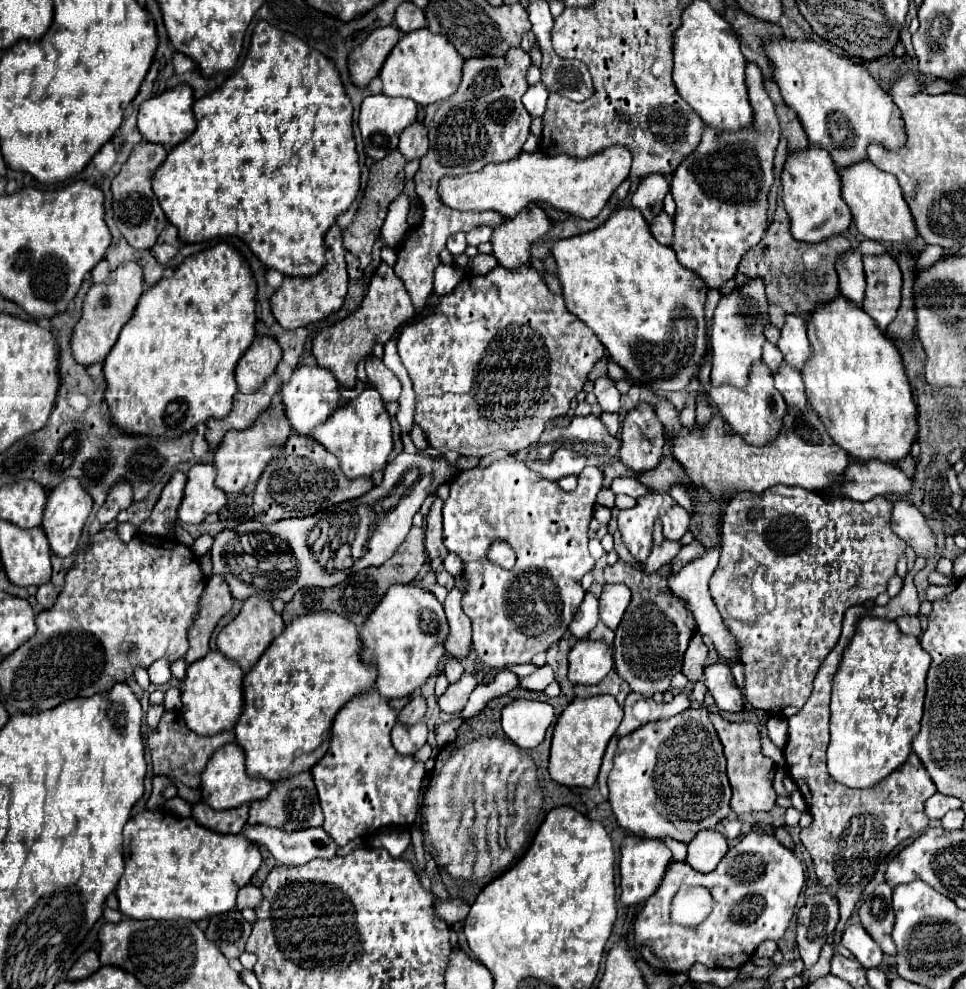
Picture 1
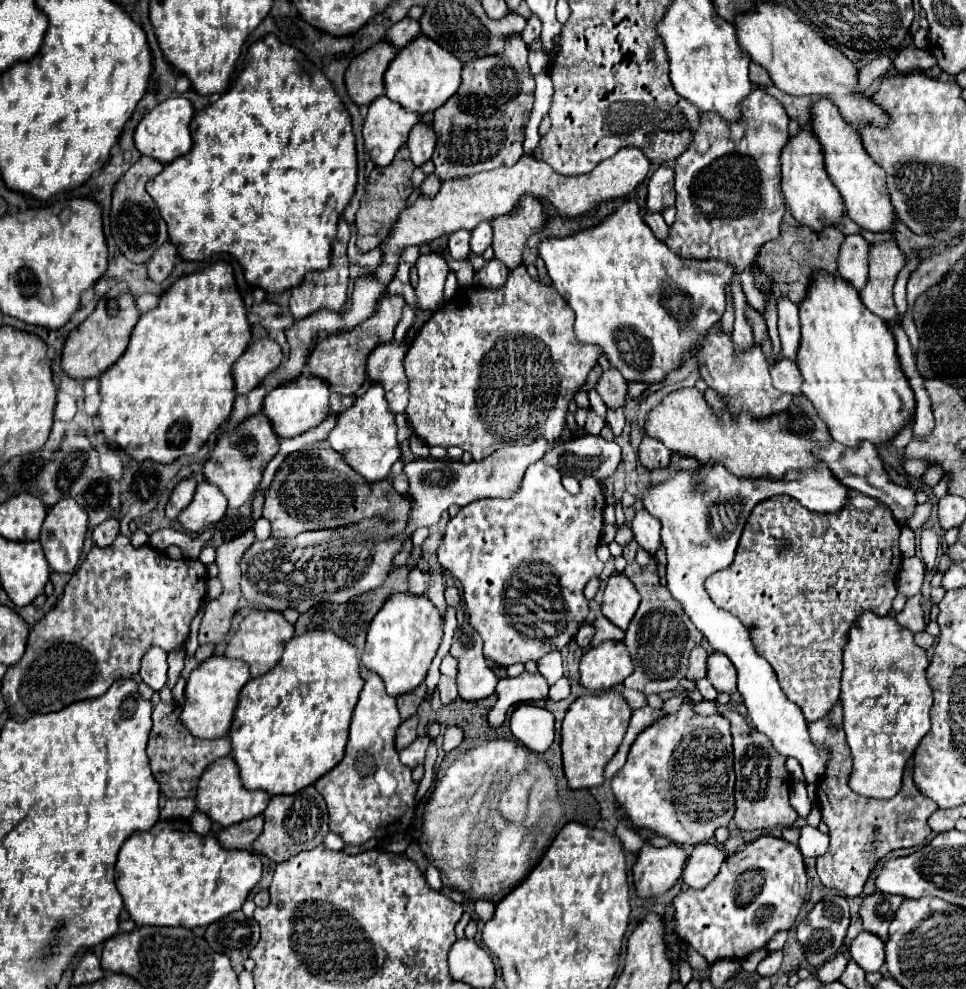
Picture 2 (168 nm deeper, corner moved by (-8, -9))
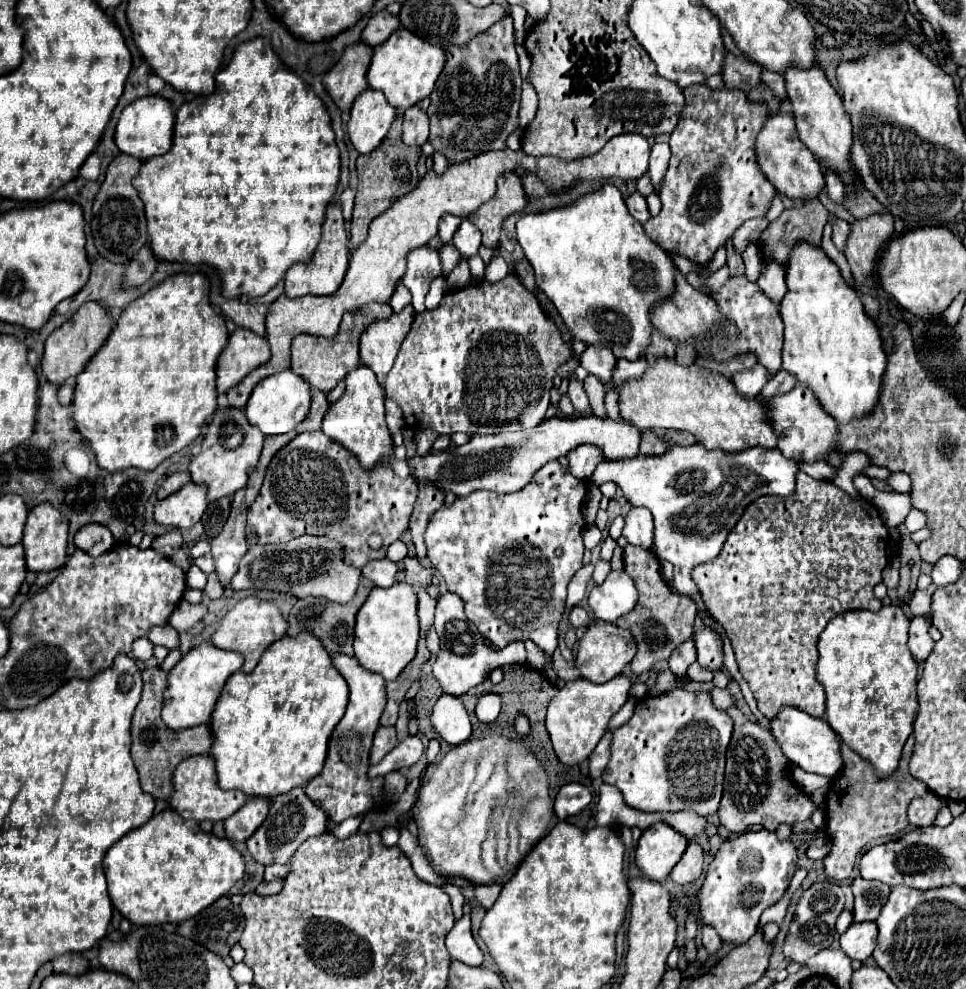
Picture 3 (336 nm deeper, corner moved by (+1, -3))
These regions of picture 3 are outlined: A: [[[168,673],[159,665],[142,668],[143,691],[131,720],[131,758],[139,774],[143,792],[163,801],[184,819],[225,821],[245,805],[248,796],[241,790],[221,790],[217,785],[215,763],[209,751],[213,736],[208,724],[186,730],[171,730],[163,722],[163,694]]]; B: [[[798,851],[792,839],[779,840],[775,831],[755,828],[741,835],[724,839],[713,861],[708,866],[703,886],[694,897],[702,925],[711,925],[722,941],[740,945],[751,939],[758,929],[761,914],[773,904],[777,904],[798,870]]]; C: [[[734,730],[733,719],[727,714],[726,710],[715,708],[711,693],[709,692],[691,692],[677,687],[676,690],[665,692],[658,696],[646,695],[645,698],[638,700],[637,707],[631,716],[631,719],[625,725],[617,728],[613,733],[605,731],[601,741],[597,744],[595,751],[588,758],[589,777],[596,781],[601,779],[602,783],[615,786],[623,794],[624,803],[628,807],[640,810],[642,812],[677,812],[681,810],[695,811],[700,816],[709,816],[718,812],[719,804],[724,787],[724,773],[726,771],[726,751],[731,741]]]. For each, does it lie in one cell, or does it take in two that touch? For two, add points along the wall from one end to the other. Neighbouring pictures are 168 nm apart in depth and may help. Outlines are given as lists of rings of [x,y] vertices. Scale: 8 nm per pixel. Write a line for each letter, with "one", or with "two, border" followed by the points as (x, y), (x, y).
A: two, border (208, 754), (190, 755), (174, 768), (171, 773), (173, 791), (167, 802)
B: one
C: two, border (612, 733), (608, 762), (600, 778)

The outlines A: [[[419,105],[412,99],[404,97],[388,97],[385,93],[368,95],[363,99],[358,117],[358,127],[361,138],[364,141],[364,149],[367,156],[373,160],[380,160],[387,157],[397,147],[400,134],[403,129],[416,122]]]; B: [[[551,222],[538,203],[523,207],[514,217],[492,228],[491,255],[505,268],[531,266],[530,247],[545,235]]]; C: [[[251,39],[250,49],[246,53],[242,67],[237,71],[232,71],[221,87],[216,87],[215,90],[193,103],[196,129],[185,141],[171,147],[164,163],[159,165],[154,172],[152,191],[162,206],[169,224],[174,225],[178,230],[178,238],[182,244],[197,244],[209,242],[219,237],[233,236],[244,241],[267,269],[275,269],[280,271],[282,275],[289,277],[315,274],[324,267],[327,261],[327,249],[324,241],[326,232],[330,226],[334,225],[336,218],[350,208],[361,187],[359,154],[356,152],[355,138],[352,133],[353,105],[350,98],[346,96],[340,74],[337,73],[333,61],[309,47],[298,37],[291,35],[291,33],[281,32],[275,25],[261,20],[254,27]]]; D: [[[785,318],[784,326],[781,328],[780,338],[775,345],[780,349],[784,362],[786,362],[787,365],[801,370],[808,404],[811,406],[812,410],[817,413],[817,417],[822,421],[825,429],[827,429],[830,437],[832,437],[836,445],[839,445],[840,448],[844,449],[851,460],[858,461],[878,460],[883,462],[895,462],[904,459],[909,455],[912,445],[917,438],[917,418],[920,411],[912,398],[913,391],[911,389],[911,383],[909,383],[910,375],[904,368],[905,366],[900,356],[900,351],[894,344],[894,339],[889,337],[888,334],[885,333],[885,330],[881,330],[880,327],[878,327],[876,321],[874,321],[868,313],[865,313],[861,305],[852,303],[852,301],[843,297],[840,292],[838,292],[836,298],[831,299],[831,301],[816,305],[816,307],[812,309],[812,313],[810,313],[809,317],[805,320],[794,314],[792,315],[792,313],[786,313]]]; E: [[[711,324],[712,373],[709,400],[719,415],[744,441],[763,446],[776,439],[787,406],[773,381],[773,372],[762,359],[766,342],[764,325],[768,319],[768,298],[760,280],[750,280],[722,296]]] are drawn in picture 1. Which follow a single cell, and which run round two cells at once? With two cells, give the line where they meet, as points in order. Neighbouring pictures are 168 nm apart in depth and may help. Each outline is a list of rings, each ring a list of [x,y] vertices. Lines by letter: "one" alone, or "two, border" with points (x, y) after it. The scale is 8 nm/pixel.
A: one
B: one
C: one
D: two, border (805, 320), (806, 336), (811, 349), (803, 367), (800, 369)
E: two, border (760, 360), (749, 369), (747, 381), (742, 386), (731, 384), (712, 386)

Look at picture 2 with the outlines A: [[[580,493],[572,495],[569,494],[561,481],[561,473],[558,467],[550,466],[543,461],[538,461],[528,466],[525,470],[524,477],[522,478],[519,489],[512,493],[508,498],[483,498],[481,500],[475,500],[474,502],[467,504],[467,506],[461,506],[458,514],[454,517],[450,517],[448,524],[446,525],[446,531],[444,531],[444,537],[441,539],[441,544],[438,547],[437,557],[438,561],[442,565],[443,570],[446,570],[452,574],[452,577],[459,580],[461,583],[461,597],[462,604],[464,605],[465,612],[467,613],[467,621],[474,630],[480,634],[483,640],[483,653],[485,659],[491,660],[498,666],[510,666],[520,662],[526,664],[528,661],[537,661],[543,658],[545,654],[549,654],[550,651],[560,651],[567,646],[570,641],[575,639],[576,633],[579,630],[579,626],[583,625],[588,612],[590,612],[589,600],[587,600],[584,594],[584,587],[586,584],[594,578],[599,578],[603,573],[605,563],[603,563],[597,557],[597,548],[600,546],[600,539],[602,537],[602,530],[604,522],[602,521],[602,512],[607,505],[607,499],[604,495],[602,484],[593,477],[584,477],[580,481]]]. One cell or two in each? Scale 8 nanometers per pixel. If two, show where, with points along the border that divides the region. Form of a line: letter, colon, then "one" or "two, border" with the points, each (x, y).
A: one

